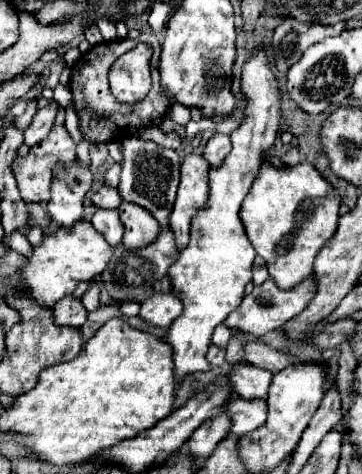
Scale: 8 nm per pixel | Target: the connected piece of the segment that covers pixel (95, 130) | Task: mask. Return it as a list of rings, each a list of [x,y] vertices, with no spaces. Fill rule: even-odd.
[[[122,39],[122,41],[104,41],[96,47],[92,47],[88,53],[84,53],[76,65],[72,67],[72,77],[70,77],[70,91],[72,91],[72,109],[78,115],[80,121],[80,133],[88,141],[88,145],[100,145],[100,143],[110,143],[116,139],[116,133],[110,131],[108,127],[108,111],[112,111],[112,95],[108,87],[108,73],[114,61],[130,51],[138,41],[136,39]]]

